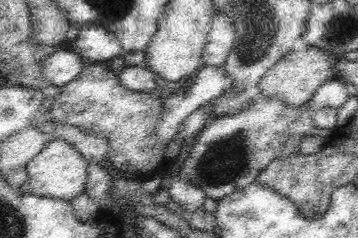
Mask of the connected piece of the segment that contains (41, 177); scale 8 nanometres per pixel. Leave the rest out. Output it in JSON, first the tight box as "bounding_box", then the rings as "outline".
{"bounding_box":[26,138,88,201],"outline":[[[51,138],[43,150],[29,164],[26,164],[27,182],[31,193],[51,199],[71,201],[85,190],[88,162],[82,154],[65,140]]]}

